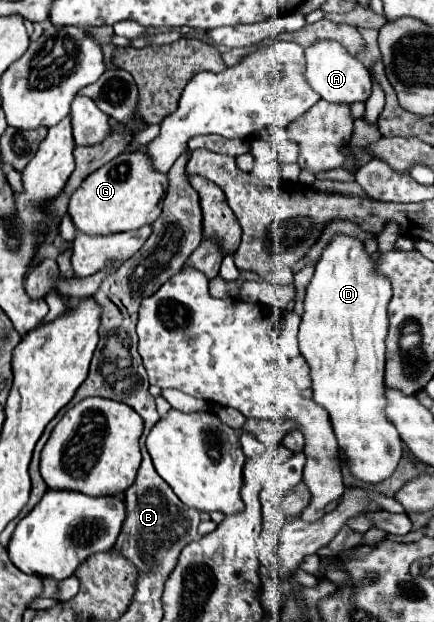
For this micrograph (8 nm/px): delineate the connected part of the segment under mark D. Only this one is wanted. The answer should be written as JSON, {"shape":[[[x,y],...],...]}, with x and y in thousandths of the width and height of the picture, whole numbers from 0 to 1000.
{"shape":[[[774,375],[728,423],[728,439],[705,461],[700,506],[691,519],[691,568],[714,587],[724,645],[760,664],[779,715],[802,735],[806,757],[839,777],[876,777],[903,764],[926,735],[926,706],[885,664],[885,545],[894,535],[894,487],[903,481],[899,449],[871,436],[866,416],[825,381]]]}

